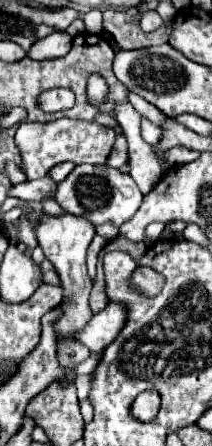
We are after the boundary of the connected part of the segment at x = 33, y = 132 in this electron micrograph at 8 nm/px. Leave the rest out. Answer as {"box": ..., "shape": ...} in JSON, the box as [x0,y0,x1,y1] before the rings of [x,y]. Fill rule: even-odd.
{"box":[16,119,114,181],"shape":[[[56,119],[50,123],[20,123],[16,131],[16,145],[22,153],[26,179],[32,181],[44,177],[54,165],[62,161],[74,161],[76,165],[104,165],[114,145],[114,131],[108,131],[98,123],[84,123],[74,119]]]}

